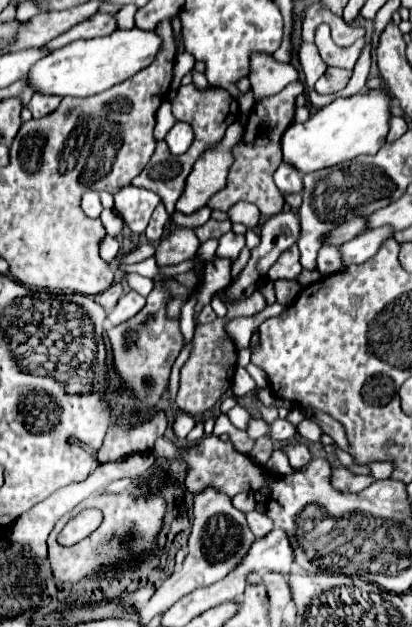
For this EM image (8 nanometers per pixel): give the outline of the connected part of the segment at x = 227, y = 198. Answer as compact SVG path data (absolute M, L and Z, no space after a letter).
M294 81L294 83L288 83L280 93L270 95L270 97L262 97L252 107L250 117L248 117L246 127L244 127L244 135L242 135L240 143L232 149L234 163L230 165L226 187L210 199L210 203L208 203L210 209L228 211L234 203L248 201L248 203L254 203L260 209L260 213L266 217L272 217L272 215L282 211L284 199L282 199L278 187L274 185L272 175L278 169L278 165L282 163L280 139L282 139L286 127L290 127L294 121L294 111L296 111L294 103L296 103L296 97L300 93L304 93L304 83Z

